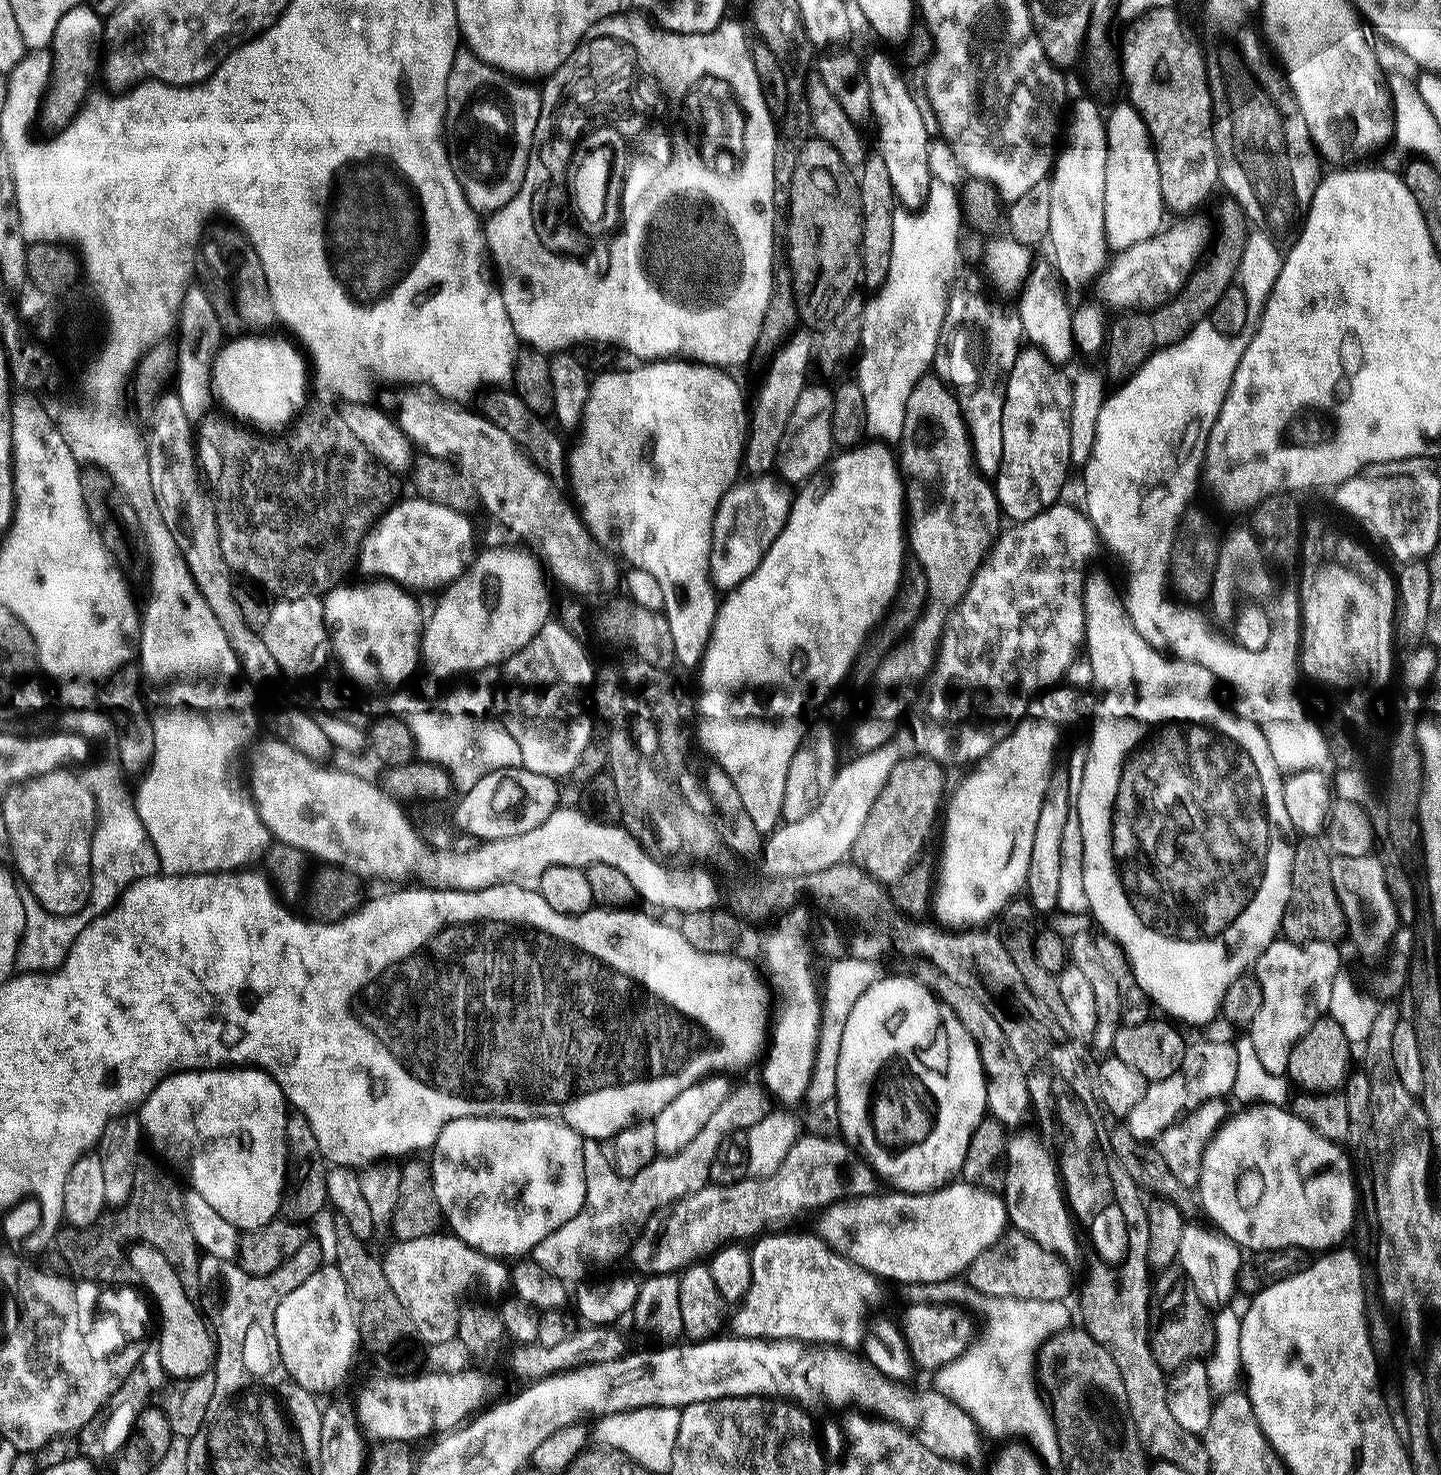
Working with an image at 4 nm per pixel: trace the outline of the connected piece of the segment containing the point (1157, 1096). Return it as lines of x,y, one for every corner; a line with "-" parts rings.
1204,1040
1201,1044
1189,1043
1184,1049
1182,1066
1170,1078
1162,1078
1149,1083
1145,1097
1126,1117
1126,1127
1139,1140
1155,1141
1156,1137
1175,1123
1187,1108
1196,1108
1207,1100
1228,1096
1238,1074
1238,1054
1235,1043
1224,1040

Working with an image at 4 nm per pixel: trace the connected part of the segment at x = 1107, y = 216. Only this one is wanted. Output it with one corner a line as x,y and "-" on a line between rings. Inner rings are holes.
1123,102
1108,114
1106,150
1106,198
1104,199
1104,237
1113,253
1125,252
1138,242
1155,236
1165,227
1166,209
1160,190
1156,152
1148,139
1144,120
1131,103

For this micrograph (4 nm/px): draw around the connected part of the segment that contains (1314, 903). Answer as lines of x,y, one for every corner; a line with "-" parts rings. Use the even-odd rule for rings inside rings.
1304,838
1295,845
1290,861
1292,870
1292,892
1288,897
1287,910
1281,924
1283,937
1292,943
1327,940
1343,941
1346,936
1344,910
1338,900
1331,881
1330,852
1316,838

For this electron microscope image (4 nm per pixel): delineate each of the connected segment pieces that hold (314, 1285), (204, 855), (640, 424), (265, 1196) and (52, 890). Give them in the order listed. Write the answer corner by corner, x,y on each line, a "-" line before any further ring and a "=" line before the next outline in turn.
325,1263
302,1286
290,1290
286,1298
276,1311
274,1318
274,1330
278,1338
278,1350
282,1354
282,1362
286,1370
298,1382
298,1386
305,1388
307,1392
321,1394
320,1392
332,1392
348,1376
352,1363
356,1360
356,1351
361,1351
360,1331
356,1325
356,1312
350,1302
350,1294
346,1290
346,1278
342,1278
335,1263
=
154,748
152,762
148,766
144,775
144,781
140,784
140,789
135,789
134,799
138,816
142,818
142,824
146,826
147,834
151,838
158,858
160,859
160,872
166,876
197,876
207,872
231,872
243,869
260,851
267,849
270,844
270,833
268,828
260,821
260,816
251,803
239,800
232,793
230,785
224,781
224,771
228,768
230,757
224,752
224,748
=
665,358
663,360
657,360
655,362
644,362
639,366
640,368
632,368
629,372
610,372
611,370
604,370
600,373
601,376
597,380
593,379
591,381
590,387
588,389
588,397
585,400
583,407
582,419
578,424
578,431
580,430
580,441
572,448
572,453
570,451
566,456
566,472
568,468
568,480
572,483
572,496
576,499
576,504
580,507
580,516
584,519
584,524
588,527
588,532
593,541
601,546
608,546
608,543
617,544
620,547
620,552
629,561
627,562
633,568
641,568
646,570
646,574
654,574
654,578
658,578
658,586
662,586
665,597
672,598
672,595
676,592
676,612
669,611
667,613
668,625
670,626
670,638
674,642
674,650
676,651
675,663
677,665
681,664
684,668
692,669
697,665
700,657
704,655
704,645
708,641
708,635
712,632
712,623
716,617
716,609
718,607
718,592
712,583
712,578
709,575
709,568
711,566
711,538
712,538
712,523
714,522
716,511
719,508
719,503
722,502
723,495
726,494
728,488
731,488
735,484
740,475
740,464
742,468
742,441
745,439
746,433
750,427
750,416
746,411
746,404
744,408
744,396
740,393
740,388
736,385
736,380
732,376
727,376
725,369
720,366
709,366
707,364
702,364
699,362
689,362
684,358
=
221,1066
207,1070
174,1072
160,1084
138,1109
143,1135
160,1152
192,1164
191,1187
226,1222
238,1230
253,1232
272,1223
280,1212
280,1196
284,1192
286,1149
284,1121
286,1119
284,1091
273,1082
267,1072
255,1066
=
53,770
24,778
3,793
2,804
10,856
16,859
15,871
19,879
43,908
59,916
82,910
90,898
92,835
96,829
96,803
92,789
68,771

